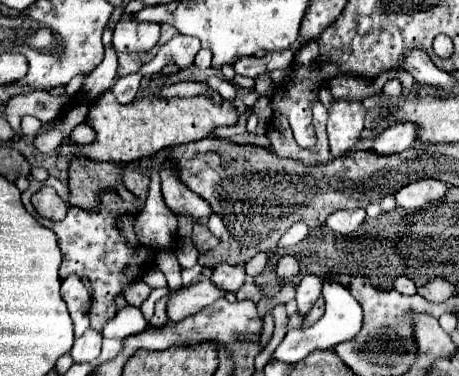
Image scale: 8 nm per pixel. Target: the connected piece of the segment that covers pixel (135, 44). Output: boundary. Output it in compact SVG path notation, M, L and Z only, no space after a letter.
M123 16L113 32L113 48L117 52L149 52L159 40L157 22L137 22Z

